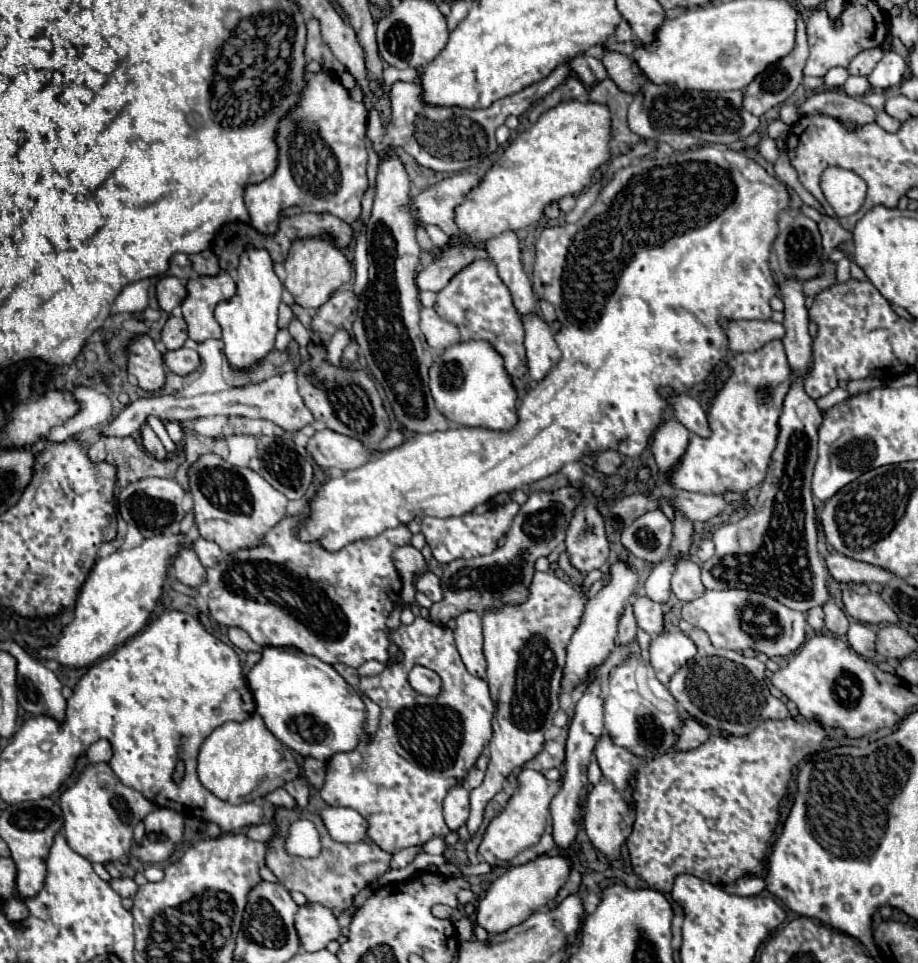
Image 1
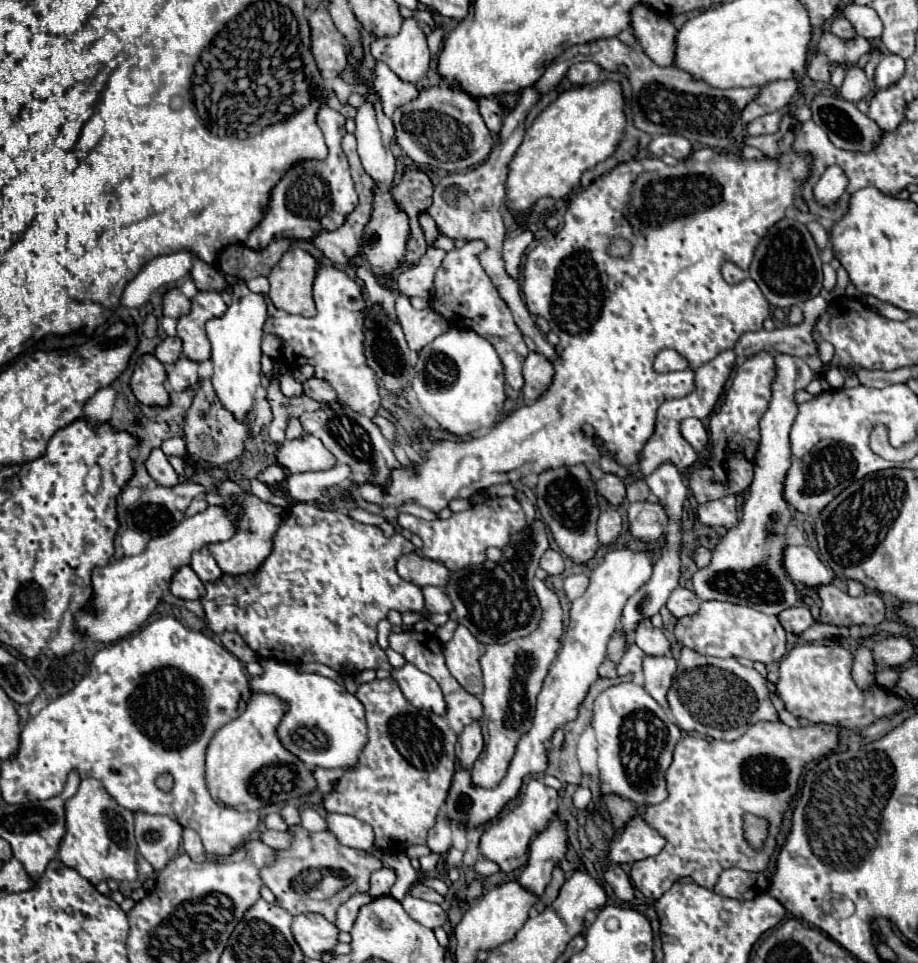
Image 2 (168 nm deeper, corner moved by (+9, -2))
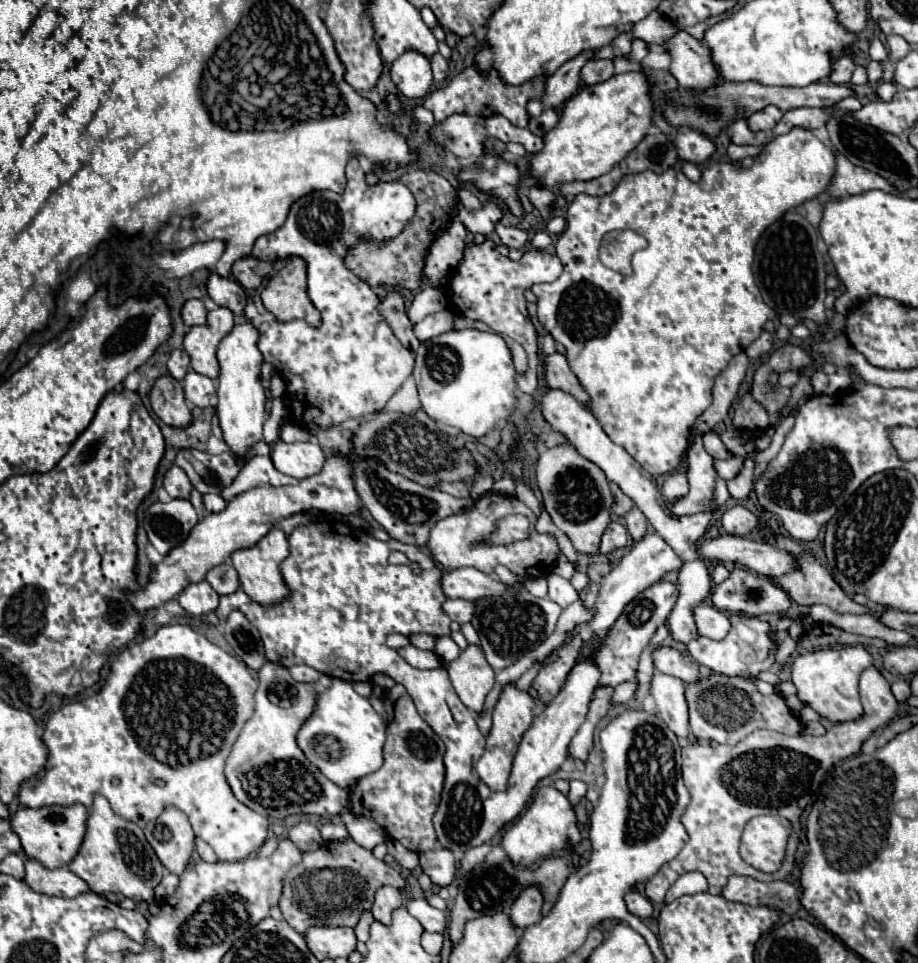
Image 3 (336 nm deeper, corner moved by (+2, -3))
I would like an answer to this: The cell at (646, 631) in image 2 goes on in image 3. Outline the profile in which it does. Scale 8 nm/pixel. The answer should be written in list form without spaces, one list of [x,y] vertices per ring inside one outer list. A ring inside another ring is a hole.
[[[660,647],[654,651],[654,665],[658,671],[668,673],[672,677],[682,679],[682,683],[696,683],[700,681],[698,663],[692,663],[692,657],[684,657],[672,647]]]

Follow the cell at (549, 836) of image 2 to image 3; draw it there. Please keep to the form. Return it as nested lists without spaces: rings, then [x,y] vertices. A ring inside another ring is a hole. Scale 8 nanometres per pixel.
[[[530,887],[522,891],[522,895],[516,899],[510,911],[512,925],[516,925],[516,929],[526,929],[528,925],[534,925],[536,921],[542,919],[540,907],[542,907],[540,887]]]

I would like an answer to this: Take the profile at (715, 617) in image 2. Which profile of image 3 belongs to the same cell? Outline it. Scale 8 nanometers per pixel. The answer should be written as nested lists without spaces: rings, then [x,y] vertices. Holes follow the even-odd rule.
[[[730,615],[732,629],[722,641],[710,641],[706,637],[698,637],[688,643],[688,653],[704,667],[714,673],[728,675],[728,677],[752,677],[756,679],[758,673],[768,671],[774,665],[774,651],[776,643],[772,641],[772,627],[756,617],[746,615]]]

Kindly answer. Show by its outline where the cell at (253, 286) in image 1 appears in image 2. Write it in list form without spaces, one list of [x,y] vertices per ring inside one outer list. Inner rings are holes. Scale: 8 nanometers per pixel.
[[[239,280],[231,288],[231,306],[219,318],[207,322],[207,338],[211,340],[213,352],[213,388],[221,400],[221,404],[235,414],[235,418],[243,420],[255,402],[255,390],[261,382],[261,338],[263,324],[267,320],[267,302],[263,294],[251,292],[247,282]]]

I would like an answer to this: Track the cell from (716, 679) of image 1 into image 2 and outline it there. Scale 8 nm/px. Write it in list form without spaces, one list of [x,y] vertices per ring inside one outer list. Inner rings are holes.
[[[691,648],[681,650],[667,702],[681,730],[699,732],[727,742],[743,736],[747,728],[759,720],[779,720],[777,710],[769,700],[765,678],[755,668],[747,668],[735,658],[701,656]]]

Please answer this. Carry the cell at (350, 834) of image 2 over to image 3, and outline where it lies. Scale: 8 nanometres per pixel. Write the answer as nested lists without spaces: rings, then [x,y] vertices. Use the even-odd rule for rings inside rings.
[[[344,813],[338,817],[342,825],[346,825],[350,837],[362,845],[364,849],[374,849],[376,845],[386,841],[386,833],[384,829],[372,821],[370,817],[362,817],[362,815],[354,815],[354,813]]]

